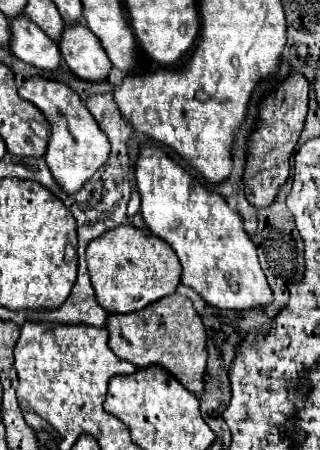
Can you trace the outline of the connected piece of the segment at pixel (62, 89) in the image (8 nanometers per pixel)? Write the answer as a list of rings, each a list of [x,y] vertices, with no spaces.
[[[34,75],[30,79],[24,79],[24,83],[18,89],[18,95],[30,103],[34,103],[48,119],[50,123],[50,139],[46,149],[46,163],[54,175],[54,179],[64,187],[66,193],[76,193],[104,165],[104,161],[110,155],[110,141],[106,133],[100,129],[92,113],[88,111],[86,103],[62,81],[44,79],[40,75]]]

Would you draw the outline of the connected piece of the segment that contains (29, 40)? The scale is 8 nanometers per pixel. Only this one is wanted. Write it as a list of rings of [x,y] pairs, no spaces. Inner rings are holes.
[[[24,13],[10,21],[10,35],[10,49],[18,59],[48,71],[60,67],[60,49],[56,41],[42,33],[36,23],[28,21]]]

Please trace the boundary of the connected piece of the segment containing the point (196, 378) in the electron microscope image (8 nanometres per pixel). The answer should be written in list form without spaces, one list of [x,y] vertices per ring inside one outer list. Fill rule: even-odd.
[[[178,293],[158,299],[148,307],[132,313],[108,313],[108,347],[124,361],[134,363],[136,367],[162,365],[168,369],[188,391],[202,395],[204,391],[204,367],[206,367],[206,329],[200,321],[200,315],[192,307],[188,297]]]

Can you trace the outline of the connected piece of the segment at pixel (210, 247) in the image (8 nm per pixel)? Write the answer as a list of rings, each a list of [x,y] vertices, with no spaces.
[[[152,143],[140,145],[140,153],[134,169],[136,169],[136,187],[142,199],[144,221],[156,237],[164,239],[178,253],[178,259],[182,263],[184,285],[192,287],[208,305],[214,305],[218,309],[242,311],[242,309],[268,305],[272,301],[270,285],[258,263],[256,245],[244,231],[240,213],[232,211],[222,195],[218,195],[216,191],[210,191],[200,181],[194,181],[184,167],[180,167],[160,147],[154,147]]]

